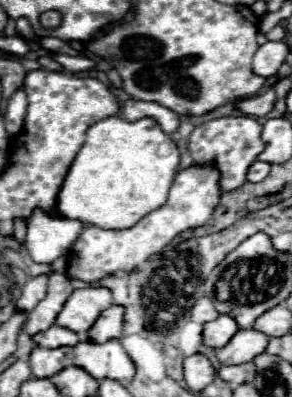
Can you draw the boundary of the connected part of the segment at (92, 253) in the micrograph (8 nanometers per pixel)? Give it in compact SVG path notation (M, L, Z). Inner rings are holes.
M190 165L176 173L168 201L148 213L144 219L140 219L130 229L120 231L104 231L100 227L84 227L80 231L80 237L72 245L72 251L68 255L68 271L66 275L72 279L82 279L86 283L94 283L104 279L106 275L114 271L132 271L138 263L146 261L150 255L164 249L178 233L186 229L194 229L204 225L216 205L220 203L220 171L216 165Z

